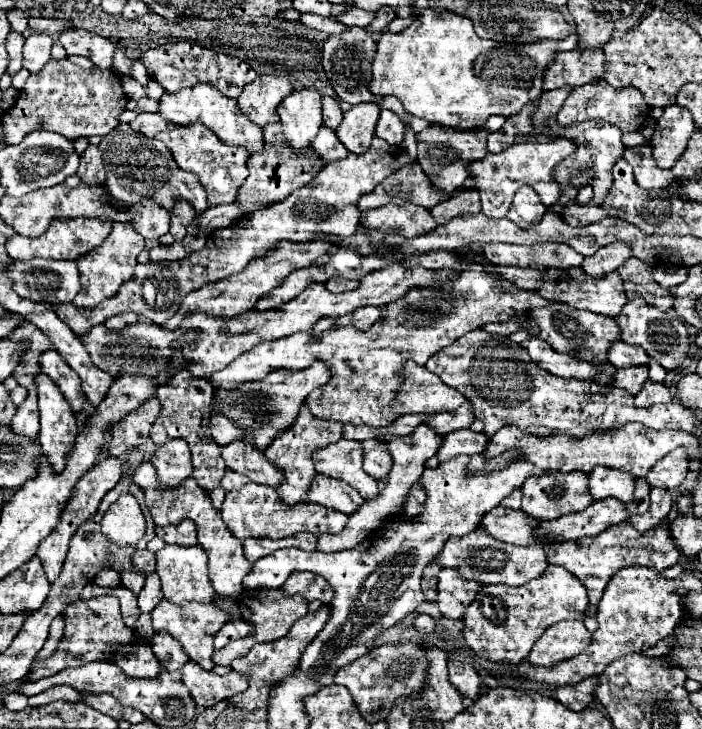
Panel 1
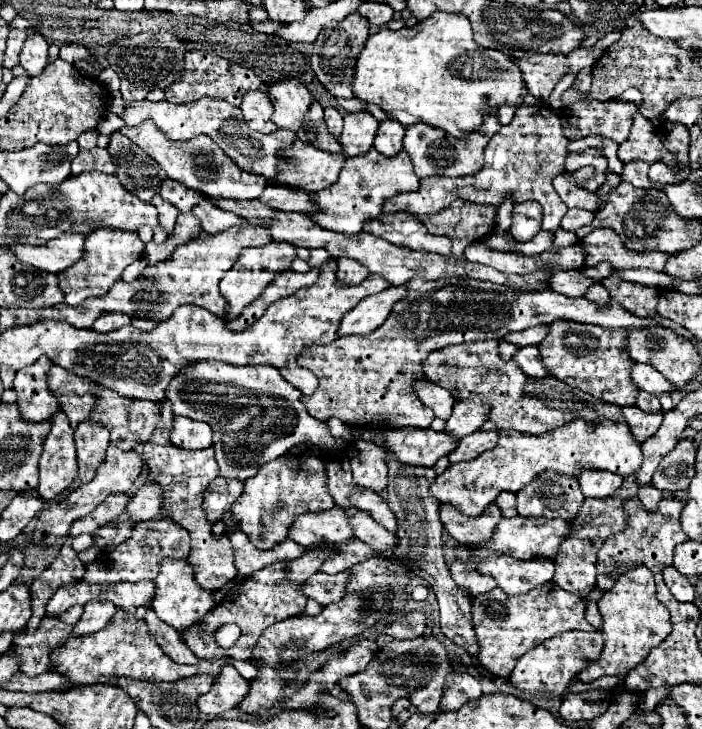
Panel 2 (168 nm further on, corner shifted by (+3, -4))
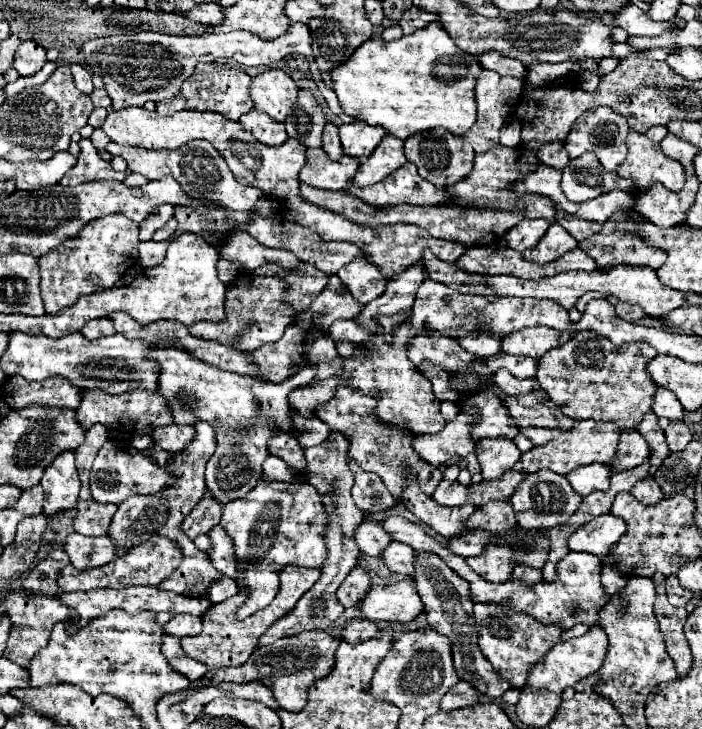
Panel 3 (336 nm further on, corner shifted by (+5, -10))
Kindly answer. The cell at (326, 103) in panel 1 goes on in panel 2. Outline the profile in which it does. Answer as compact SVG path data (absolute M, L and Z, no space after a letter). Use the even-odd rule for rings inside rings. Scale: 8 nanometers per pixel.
M325 108L325 124L329 128L329 132L339 140L341 130L343 130L343 116L339 110L335 108Z

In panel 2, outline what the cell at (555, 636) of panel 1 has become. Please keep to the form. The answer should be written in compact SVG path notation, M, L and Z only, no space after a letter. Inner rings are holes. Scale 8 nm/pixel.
M563 632L547 642L531 648L523 658L519 658L513 674L511 684L527 694L541 696L541 698L561 698L569 686L569 682L583 672L589 662L597 660L603 650L603 634L601 632Z

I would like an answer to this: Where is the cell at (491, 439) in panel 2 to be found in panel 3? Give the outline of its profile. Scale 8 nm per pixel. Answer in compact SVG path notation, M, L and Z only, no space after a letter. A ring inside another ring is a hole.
M485 438L477 442L477 460L485 480L495 480L507 472L521 456L519 448L505 438Z

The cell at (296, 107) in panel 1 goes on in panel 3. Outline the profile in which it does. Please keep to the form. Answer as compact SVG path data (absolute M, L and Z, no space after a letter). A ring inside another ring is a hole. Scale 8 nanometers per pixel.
M267 70L251 80L249 94L257 110L269 114L273 120L285 122L293 104L297 102L297 84L281 70Z

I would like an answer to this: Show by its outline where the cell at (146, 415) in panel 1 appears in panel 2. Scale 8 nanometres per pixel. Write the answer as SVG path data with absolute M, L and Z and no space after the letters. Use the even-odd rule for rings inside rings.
M99 386L99 396L101 396L99 410L95 410L95 414L91 414L91 418L101 422L111 432L111 446L119 446L121 450L131 450L131 448L145 444L151 438L151 434L155 430L155 422L159 422L159 416L161 416L157 402L119 398L119 394L115 394L113 390L101 388L101 386Z

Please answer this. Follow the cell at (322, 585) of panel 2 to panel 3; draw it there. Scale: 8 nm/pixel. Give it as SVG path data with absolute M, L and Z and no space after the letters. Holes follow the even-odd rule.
M357 566L357 568L353 568L353 572L349 572L345 582L337 590L337 600L341 600L341 604L345 608L357 606L361 602L361 598L365 596L365 592L369 590L369 586L371 586L369 572L365 568Z

